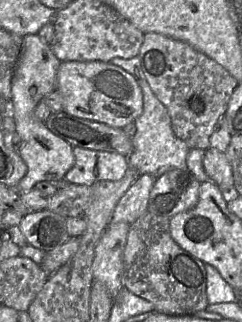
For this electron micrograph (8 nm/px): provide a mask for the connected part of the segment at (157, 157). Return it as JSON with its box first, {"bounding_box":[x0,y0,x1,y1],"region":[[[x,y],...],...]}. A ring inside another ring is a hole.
{"bounding_box":[127,56,190,177],"region":[[[138,56],[134,57],[134,64],[135,75],[140,80],[138,84],[143,94],[143,111],[135,120],[136,132],[132,137],[133,148],[127,157],[129,167],[135,169],[140,175],[150,174],[154,177],[159,177],[172,169],[185,168],[190,148],[175,135],[169,112],[151,90],[142,72]]]}

